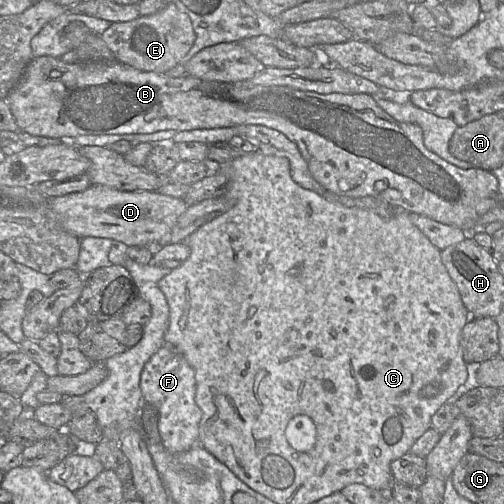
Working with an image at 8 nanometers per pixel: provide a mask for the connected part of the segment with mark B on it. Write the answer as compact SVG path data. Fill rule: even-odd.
M41 56L33 58L29 62L21 80L6 97L6 102L10 107L19 130L23 130L35 136L50 138L77 137L79 135L143 134L162 130L175 130L180 132L194 129L233 127L239 124L264 125L282 132L298 146L303 158L307 162L311 175L329 193L354 198L373 196L388 203L392 207L427 216L437 222L460 228L467 234L473 234L471 229L482 215L497 206L501 206L498 180L491 171L481 168L462 169L445 161L425 147L423 142L423 131L420 126L395 120L377 105L375 98L370 94L344 94L337 92L320 94L314 91L300 90L289 86L245 86L242 82L205 81L189 75L183 77L169 77L166 74L138 70L117 60L110 62L66 63L62 61L61 58Z

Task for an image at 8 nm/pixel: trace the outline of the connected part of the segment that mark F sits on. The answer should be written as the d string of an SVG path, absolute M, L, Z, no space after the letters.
M164 344L146 362L141 372L142 401L158 411L158 430L161 444L172 453L189 450L198 444L202 411L195 401L196 379L193 368L173 346Z

